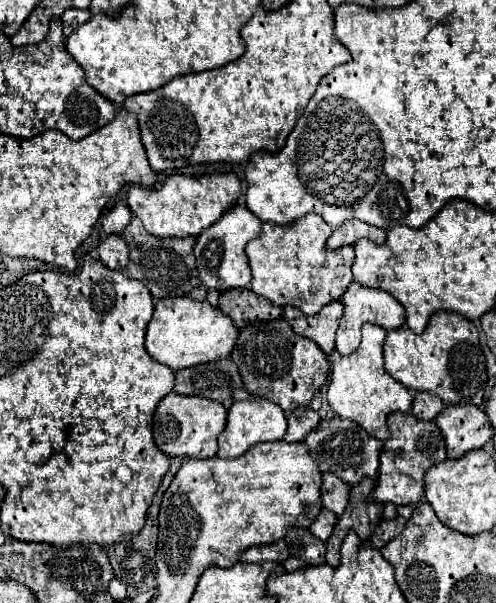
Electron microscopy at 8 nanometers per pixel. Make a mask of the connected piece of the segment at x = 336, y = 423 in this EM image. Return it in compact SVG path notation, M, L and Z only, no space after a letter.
M331 418L321 420L321 424L307 436L305 444L311 450L311 458L319 464L321 472L331 472L349 484L359 484L363 478L377 478L379 476L379 452L383 442L369 436L361 426L345 418Z

